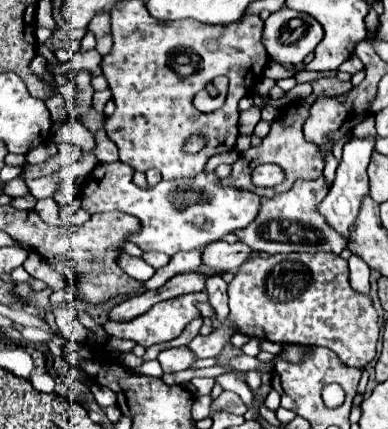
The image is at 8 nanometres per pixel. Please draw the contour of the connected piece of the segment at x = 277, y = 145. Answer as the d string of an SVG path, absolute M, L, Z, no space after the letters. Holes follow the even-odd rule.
M328 77L328 79L316 79L316 81L312 81L312 87L314 87L312 95L310 95L302 105L294 103L294 105L286 107L284 111L280 111L280 115L274 119L274 123L272 123L272 127L270 127L270 133L262 139L262 143L260 143L258 147L250 147L248 151L240 153L240 159L232 165L230 177L222 179L220 185L230 185L230 187L234 187L234 189L246 189L246 191L249 190L257 193L260 197L274 197L274 195L278 195L278 193L284 193L286 189L292 189L292 185L296 183L296 179L306 179L306 181L308 181L308 179L320 177L320 173L322 173L322 169L324 169L324 161L322 161L322 157L320 157L320 151L318 151L312 143L308 143L308 141L304 139L304 135L302 135L302 125L304 125L304 121L306 121L306 117L308 117L308 109L310 109L310 105L314 103L316 97L320 97L320 95L346 93L348 89L352 89L352 83L350 83L350 81L344 83L344 81L336 79L336 77ZM262 163L276 163L276 165L280 165L280 167L284 169L284 173L286 173L286 181L284 181L282 185L272 187L272 189L252 185L250 173L252 173L254 165L262 165Z

